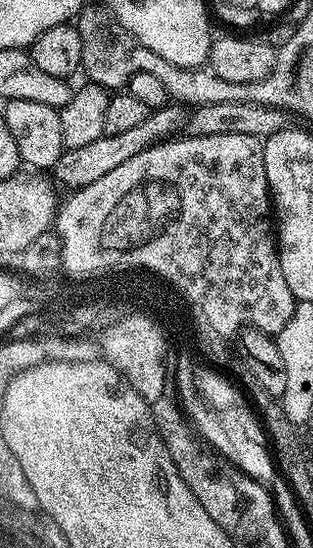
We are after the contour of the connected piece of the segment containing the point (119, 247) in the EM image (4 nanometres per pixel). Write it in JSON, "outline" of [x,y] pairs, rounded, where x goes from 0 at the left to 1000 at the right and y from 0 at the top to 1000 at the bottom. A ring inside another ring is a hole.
{"outline":[[[629,245],[591,246],[585,252],[518,255],[511,261],[454,274],[454,281],[428,281],[390,303],[351,310],[313,332],[288,332],[288,339],[240,345],[217,367],[188,374],[176,391],[173,422],[198,442],[198,489],[227,489],[233,496],[304,498],[329,491],[409,489],[425,484],[441,489],[495,493],[521,504],[546,505],[562,518],[588,526],[613,549],[639,555],[661,582],[687,591],[703,606],[741,606],[744,600],[792,600],[821,606],[888,609],[927,588],[946,571],[949,549],[939,536],[927,536],[927,522],[914,522],[914,505],[901,500],[901,478],[888,451],[888,416],[875,407],[875,380],[863,370],[856,327],[850,325],[850,288],[843,286],[843,255],[802,250],[799,245],[671,245],[645,248]]]}

